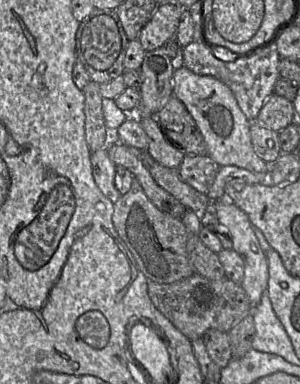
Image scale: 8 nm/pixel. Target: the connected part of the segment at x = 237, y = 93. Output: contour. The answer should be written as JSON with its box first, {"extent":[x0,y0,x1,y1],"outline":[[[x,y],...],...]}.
{"extent":[182,41,280,122],"outline":[[[192,41],[182,48],[183,66],[195,74],[211,76],[225,84],[234,95],[238,106],[253,122],[267,98],[274,93],[274,86],[278,80],[280,56],[275,46],[265,46],[256,52],[237,59],[227,59],[219,52],[213,51],[203,41]]]}

